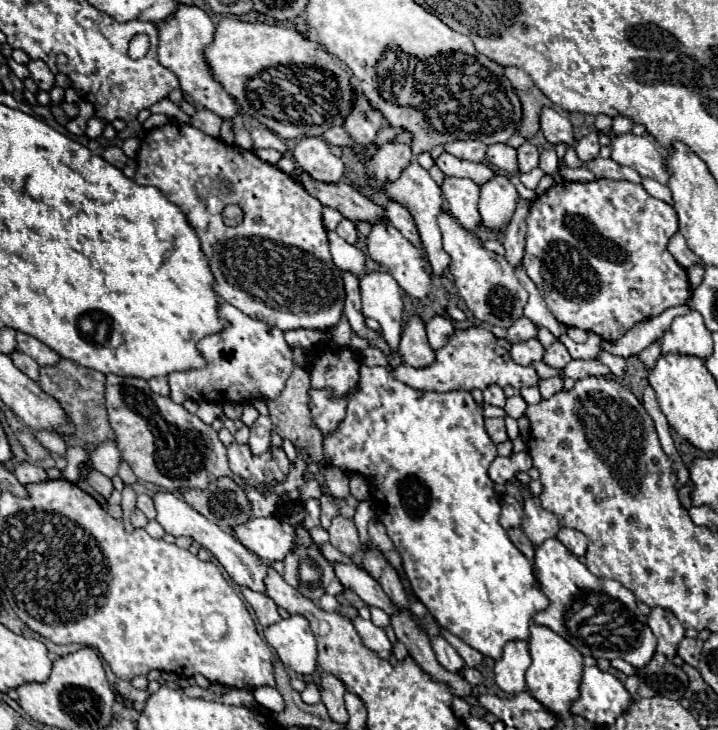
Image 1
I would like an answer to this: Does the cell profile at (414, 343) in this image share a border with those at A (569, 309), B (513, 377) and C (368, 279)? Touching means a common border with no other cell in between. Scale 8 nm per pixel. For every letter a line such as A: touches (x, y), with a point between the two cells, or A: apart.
A: apart
B: touches (421, 367)
C: touches (400, 338)

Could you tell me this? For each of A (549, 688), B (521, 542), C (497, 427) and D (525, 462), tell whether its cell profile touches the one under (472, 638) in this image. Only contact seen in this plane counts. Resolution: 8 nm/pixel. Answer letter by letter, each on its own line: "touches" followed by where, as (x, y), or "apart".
A: touches (529, 631)
B: touches (517, 547)
C: touches (487, 433)
D: touches (489, 468)

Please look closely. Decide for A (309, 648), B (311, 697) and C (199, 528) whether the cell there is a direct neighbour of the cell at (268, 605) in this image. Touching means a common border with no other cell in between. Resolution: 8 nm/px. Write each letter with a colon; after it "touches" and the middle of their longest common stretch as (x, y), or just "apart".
A: touches (272, 623)
B: apart
C: touches (252, 589)

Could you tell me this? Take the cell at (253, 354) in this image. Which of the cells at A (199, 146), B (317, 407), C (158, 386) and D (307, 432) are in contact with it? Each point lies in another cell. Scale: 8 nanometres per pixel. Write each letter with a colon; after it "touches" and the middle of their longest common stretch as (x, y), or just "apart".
A: touches (249, 315)
B: apart
C: touches (168, 386)
D: touches (284, 383)

